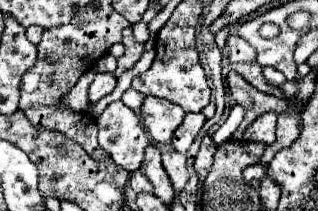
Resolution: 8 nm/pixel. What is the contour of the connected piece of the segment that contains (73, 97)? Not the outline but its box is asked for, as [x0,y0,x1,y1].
[65,69,95,111]

